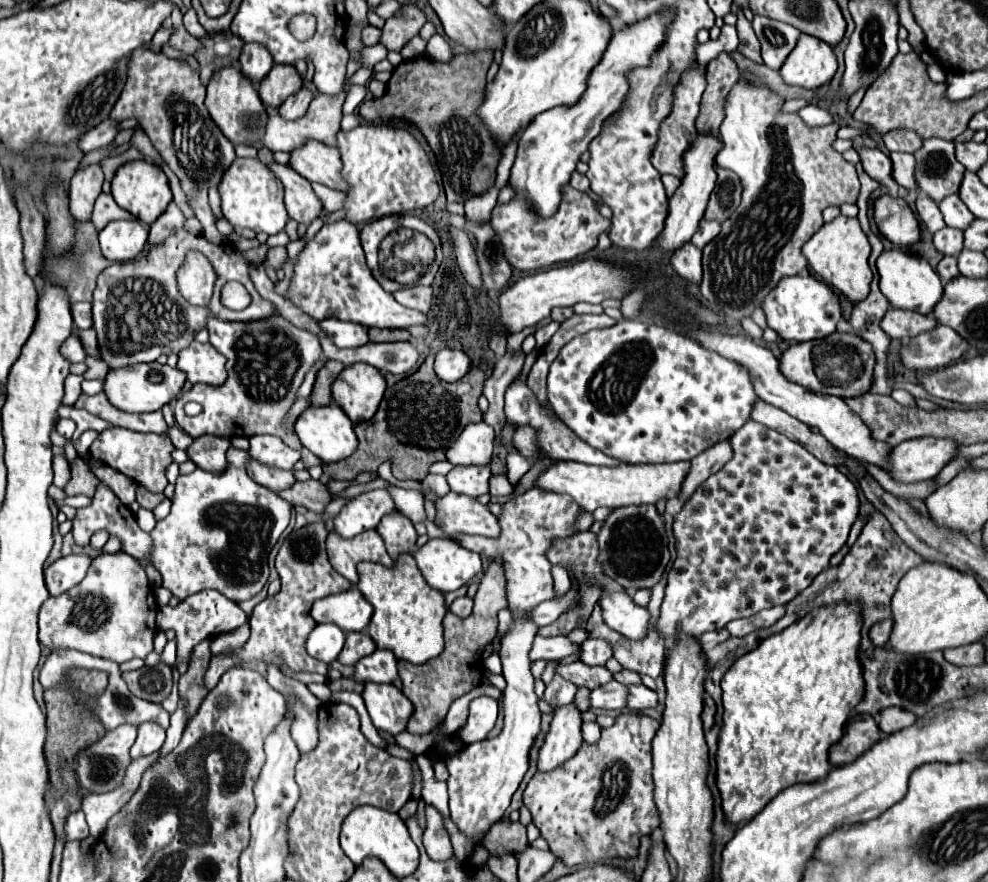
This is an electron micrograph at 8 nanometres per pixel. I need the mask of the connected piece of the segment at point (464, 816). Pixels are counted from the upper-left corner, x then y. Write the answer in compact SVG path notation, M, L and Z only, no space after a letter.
M516 626L512 634L502 642L502 676L506 678L504 688L504 728L500 736L490 738L488 742L474 742L460 752L460 756L450 758L448 766L448 794L450 794L450 818L458 830L472 842L472 848L478 846L476 838L484 836L496 822L502 820L506 808L510 806L512 794L518 790L526 770L528 770L528 752L540 732L540 710L538 698L534 694L534 678L530 674L528 650L532 638L536 636L536 626Z

